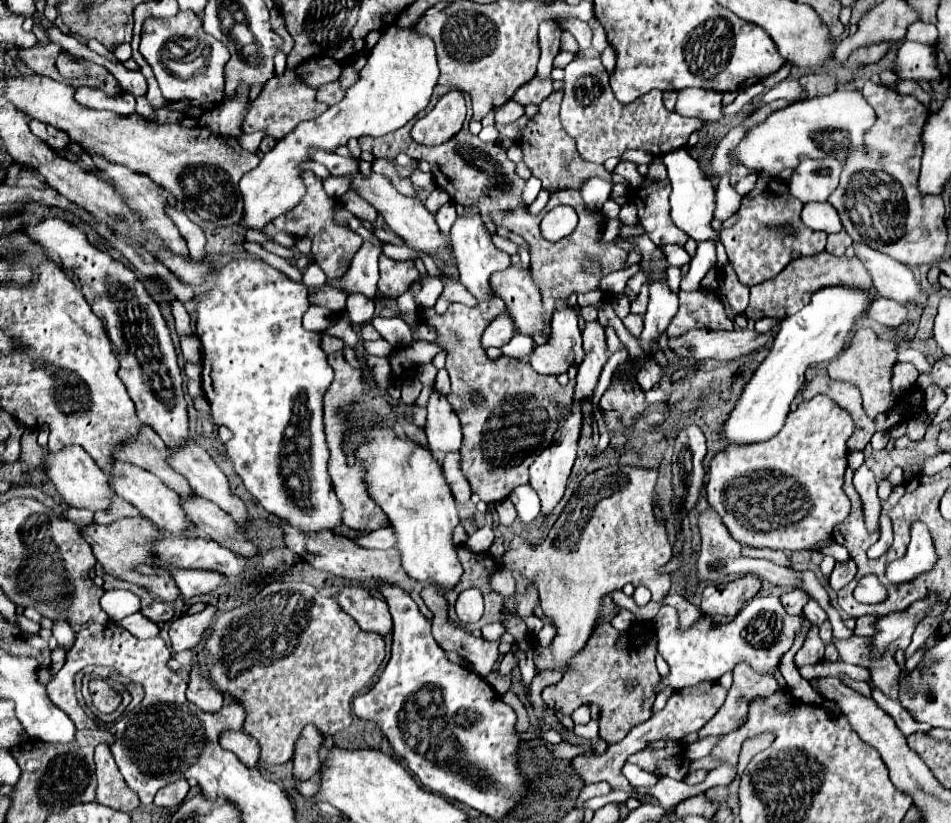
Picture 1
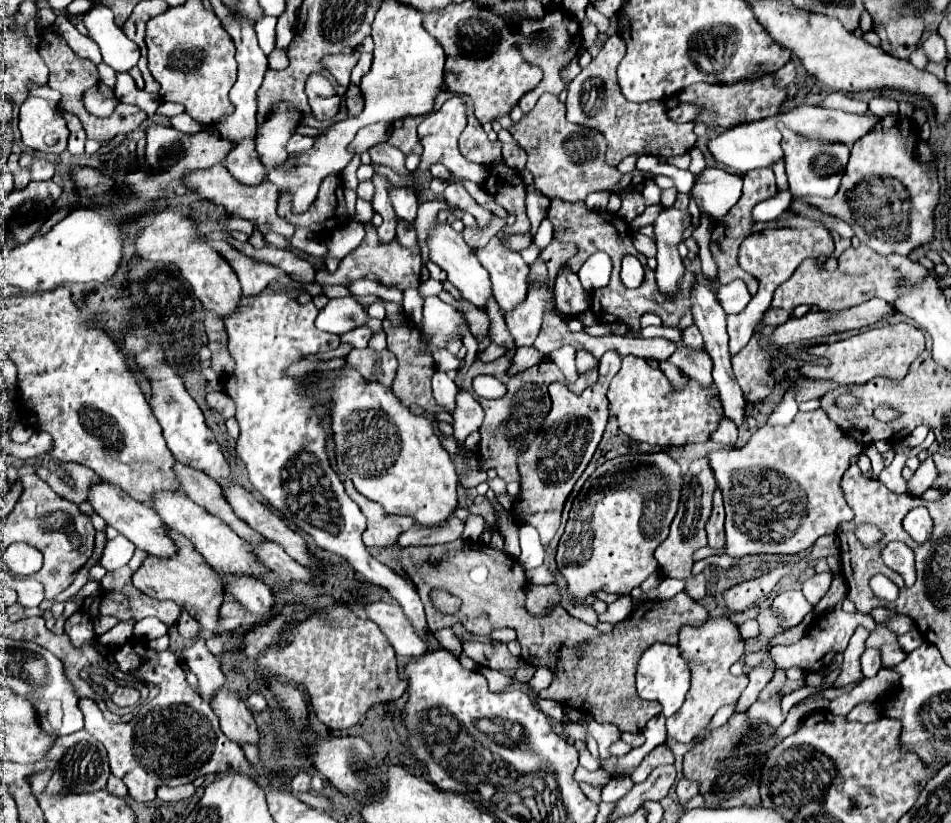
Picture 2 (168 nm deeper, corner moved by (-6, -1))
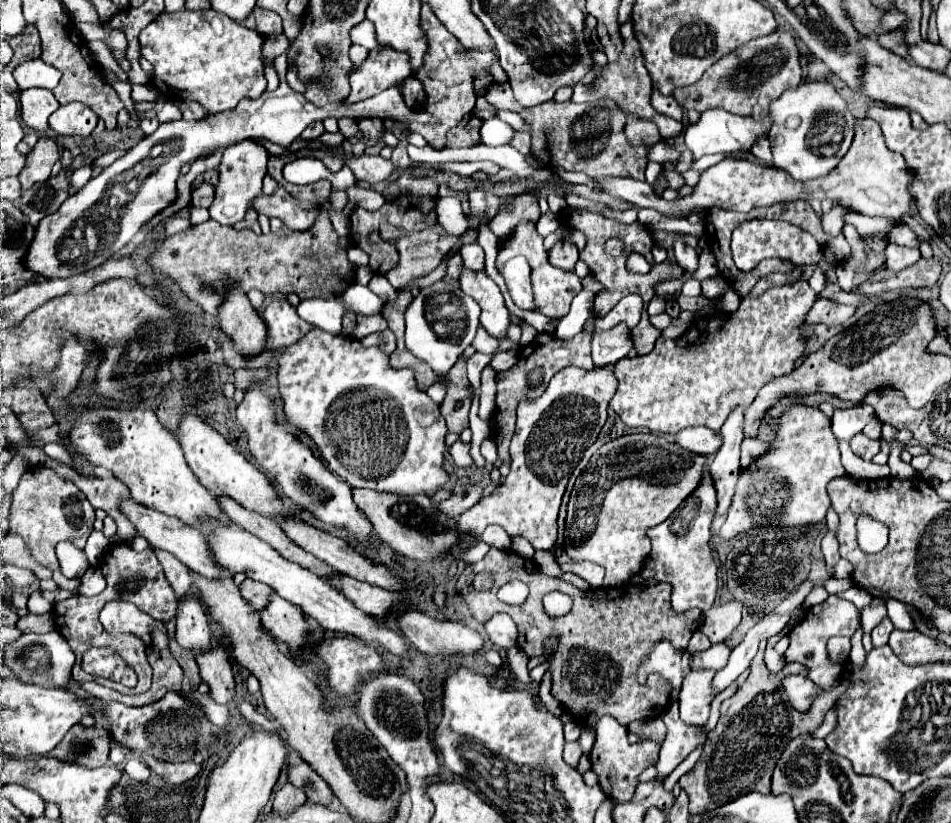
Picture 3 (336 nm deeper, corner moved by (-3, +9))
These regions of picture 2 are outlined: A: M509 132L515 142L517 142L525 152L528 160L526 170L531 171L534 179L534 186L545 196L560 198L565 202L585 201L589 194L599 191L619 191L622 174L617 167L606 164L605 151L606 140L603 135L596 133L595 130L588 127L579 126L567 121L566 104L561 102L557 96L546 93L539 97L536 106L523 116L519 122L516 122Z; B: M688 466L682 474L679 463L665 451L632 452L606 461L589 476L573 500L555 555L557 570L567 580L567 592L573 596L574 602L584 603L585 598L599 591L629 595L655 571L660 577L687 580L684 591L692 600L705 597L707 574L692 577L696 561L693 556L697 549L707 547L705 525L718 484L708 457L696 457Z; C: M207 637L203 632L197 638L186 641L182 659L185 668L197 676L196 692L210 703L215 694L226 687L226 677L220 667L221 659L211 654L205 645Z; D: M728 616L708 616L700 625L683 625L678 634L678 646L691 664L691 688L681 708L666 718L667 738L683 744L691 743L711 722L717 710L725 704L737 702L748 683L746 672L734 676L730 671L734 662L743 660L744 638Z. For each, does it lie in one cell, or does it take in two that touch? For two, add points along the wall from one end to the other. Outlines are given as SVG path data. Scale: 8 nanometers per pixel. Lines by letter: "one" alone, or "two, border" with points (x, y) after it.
A: one
B: two, border (683, 474), (676, 511), (670, 521), (668, 533), (653, 552), (658, 570)
C: one
D: one

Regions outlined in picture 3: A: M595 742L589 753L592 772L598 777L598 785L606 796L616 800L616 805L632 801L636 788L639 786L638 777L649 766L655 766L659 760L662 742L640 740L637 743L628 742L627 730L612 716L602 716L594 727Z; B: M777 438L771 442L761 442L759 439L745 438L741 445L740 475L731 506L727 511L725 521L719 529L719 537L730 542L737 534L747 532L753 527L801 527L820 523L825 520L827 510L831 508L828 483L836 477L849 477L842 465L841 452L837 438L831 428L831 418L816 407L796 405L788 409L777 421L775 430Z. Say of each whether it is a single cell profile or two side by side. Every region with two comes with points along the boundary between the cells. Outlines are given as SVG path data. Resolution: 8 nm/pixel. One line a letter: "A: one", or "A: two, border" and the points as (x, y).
A: one
B: two, border (772, 443), (766, 452), (742, 470)

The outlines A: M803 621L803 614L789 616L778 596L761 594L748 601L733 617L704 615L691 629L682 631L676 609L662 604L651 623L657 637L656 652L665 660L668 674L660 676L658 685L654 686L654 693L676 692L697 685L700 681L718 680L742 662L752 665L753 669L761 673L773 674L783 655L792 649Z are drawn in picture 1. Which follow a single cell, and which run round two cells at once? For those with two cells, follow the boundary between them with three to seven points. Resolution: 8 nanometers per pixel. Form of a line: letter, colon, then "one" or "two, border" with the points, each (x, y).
A: one

